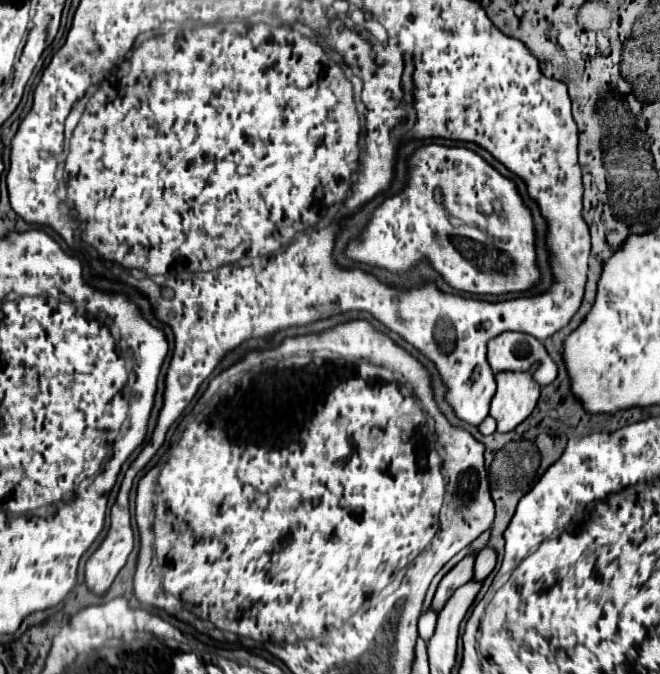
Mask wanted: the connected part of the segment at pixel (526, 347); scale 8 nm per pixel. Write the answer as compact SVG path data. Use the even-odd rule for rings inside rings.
M509 331L509 333L501 333L501 335L493 337L489 341L489 345L487 345L487 361L489 361L491 369L493 369L493 373L499 373L499 371L529 371L529 369L533 369L533 373L535 373L533 377L541 387L549 385L557 377L557 365L553 363L553 359L545 351L543 343L537 341L531 335L525 335L525 333Z

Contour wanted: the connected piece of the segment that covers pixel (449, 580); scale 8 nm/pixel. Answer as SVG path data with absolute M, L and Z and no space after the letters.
M469 553L467 557L463 557L439 583L437 593L433 597L431 609L433 611L441 611L443 605L447 603L447 599L453 595L453 591L461 585L465 585L467 581L473 579L473 567L475 567L475 553Z

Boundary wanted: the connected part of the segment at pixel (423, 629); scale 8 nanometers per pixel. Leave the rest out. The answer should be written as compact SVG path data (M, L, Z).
M433 611L423 613L421 619L419 619L419 637L431 639L431 635L435 631L435 623L437 623L437 613L433 613Z

